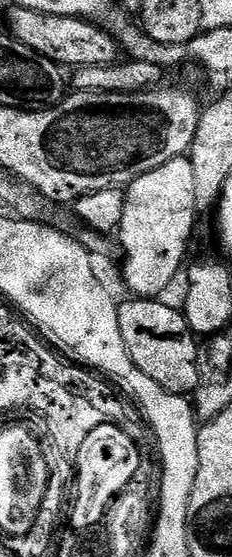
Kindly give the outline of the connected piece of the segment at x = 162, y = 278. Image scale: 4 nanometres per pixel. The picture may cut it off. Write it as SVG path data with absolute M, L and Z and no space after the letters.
M187 156L170 159L154 171L146 171L127 186L124 194L126 211L118 230L118 245L124 249L124 281L128 284L129 294L140 299L156 299L172 285L172 280L185 268L184 256L188 253L188 240L192 237L192 228L196 225L198 210L194 199L194 167Z

